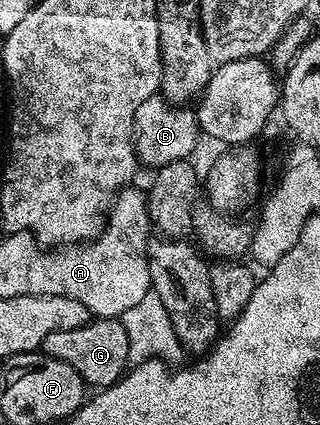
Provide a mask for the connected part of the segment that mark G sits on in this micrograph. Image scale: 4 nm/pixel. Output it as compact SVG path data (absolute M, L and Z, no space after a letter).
M94 318L79 329L59 329L55 333L47 333L39 351L42 355L55 357L55 361L67 361L67 365L71 365L71 369L75 369L75 373L79 373L79 377L83 377L83 381L93 389L104 389L118 383L130 366L127 329L120 318Z

